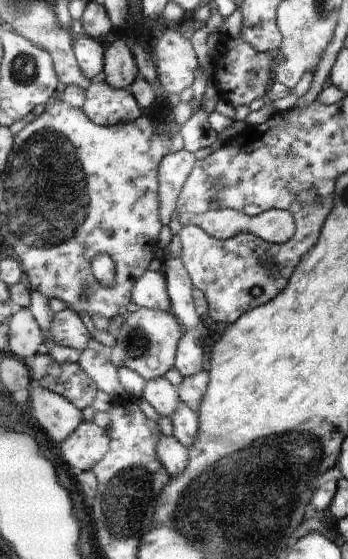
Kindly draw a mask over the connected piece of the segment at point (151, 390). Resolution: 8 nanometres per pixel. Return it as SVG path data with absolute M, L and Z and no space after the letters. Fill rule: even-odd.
M158 377L148 381L144 398L160 415L173 418L183 402L179 389L168 378Z

